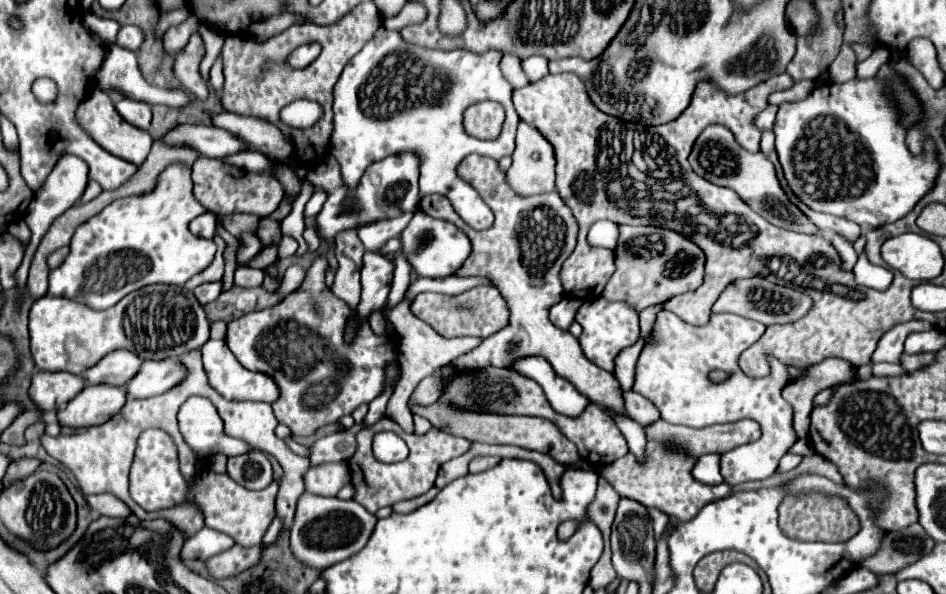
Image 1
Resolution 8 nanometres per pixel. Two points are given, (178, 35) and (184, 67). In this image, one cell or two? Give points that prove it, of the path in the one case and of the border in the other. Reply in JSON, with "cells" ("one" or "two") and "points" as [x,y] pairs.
{"cells":"two","points":[[174,57],[177,53],[180,53],[186,47],[191,35],[198,31]]}

